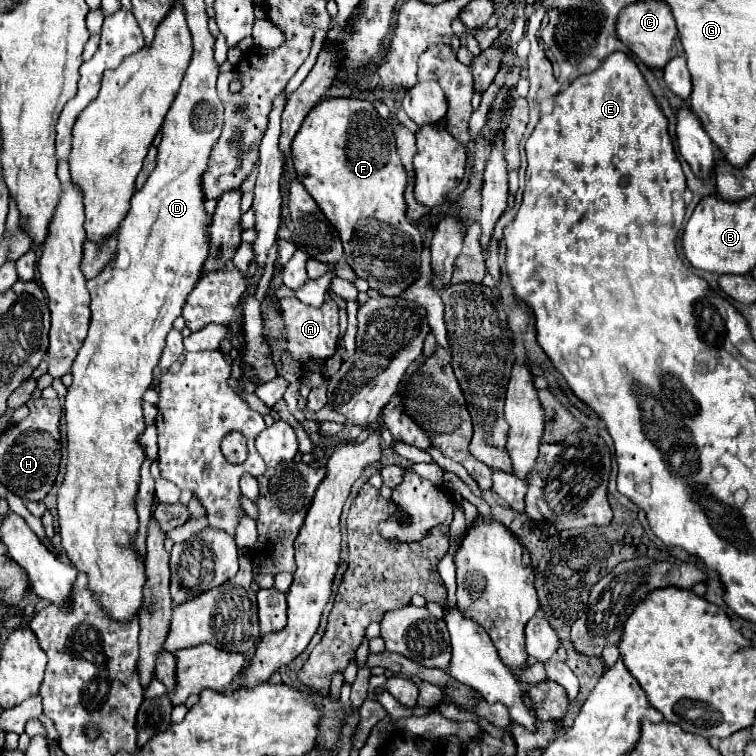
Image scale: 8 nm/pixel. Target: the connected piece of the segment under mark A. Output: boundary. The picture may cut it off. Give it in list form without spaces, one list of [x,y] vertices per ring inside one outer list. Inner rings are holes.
[[[284,297],[278,303],[280,303],[284,329],[286,329],[286,351],[292,355],[292,359],[300,363],[306,363],[310,359],[316,359],[316,361],[330,359],[338,345],[338,307],[336,303],[328,299],[318,309],[300,303],[296,297]]]

